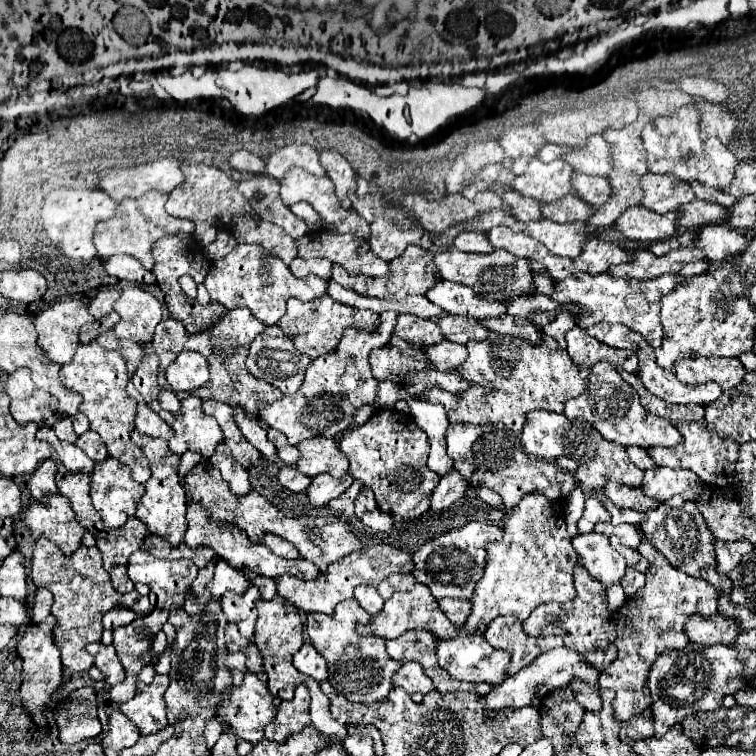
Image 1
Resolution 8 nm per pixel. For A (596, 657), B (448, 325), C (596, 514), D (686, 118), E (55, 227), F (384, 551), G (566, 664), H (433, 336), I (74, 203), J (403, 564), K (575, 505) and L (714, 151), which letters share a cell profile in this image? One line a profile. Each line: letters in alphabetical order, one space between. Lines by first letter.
A
B
C
D L
E I
F J
G
H
K

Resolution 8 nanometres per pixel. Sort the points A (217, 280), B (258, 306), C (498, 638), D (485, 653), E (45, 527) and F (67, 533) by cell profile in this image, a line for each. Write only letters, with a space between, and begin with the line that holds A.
A B
C
D
E F

